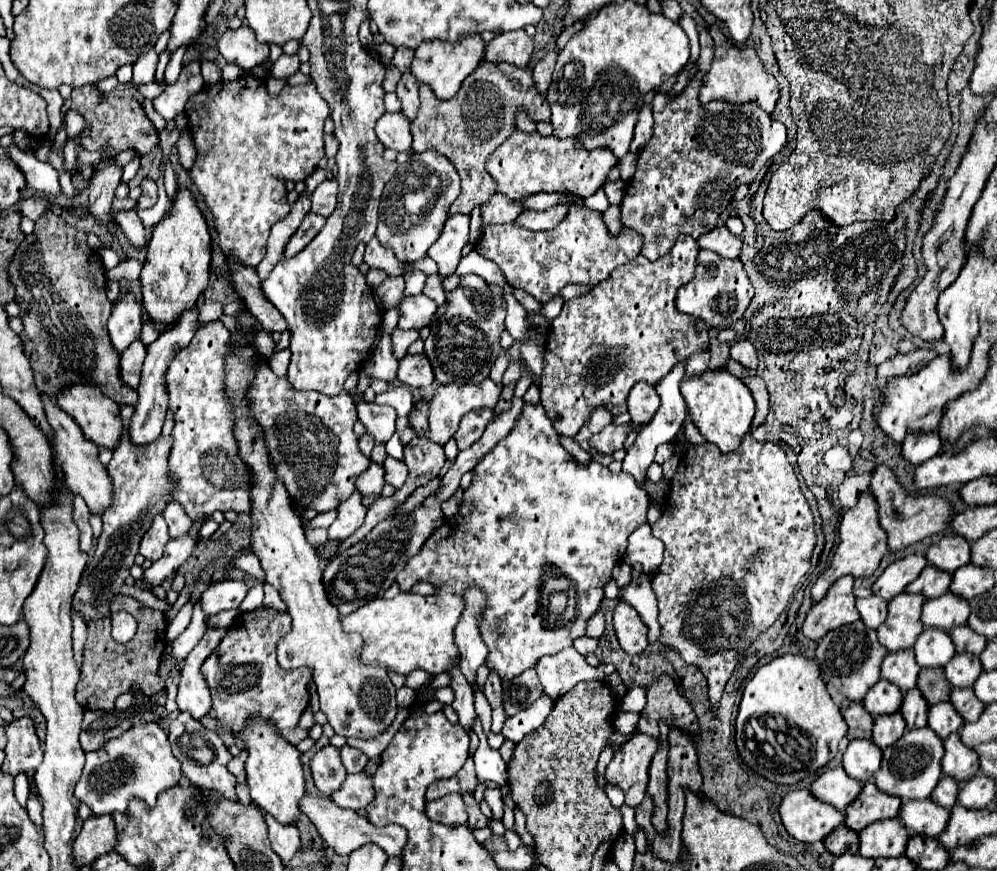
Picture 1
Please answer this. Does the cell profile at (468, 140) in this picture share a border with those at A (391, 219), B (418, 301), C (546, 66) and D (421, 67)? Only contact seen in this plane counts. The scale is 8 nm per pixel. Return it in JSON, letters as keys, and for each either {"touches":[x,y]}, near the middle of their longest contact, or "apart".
{"A":{"touches":[454,168]},"B":"apart","C":{"touches":[535,82]},"D":{"touches":[458,89]}}

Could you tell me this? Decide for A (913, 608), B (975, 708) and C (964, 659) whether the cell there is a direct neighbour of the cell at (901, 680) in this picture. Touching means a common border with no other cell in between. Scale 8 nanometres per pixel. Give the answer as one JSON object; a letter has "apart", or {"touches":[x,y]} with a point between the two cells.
{"A":{"touches":[900,649]},"B":"apart","C":"apart"}

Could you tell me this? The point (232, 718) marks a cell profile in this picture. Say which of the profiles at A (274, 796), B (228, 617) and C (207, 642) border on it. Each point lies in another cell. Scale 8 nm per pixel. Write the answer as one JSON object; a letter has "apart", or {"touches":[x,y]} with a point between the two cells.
{"A":{"touches":[272,722]},"B":{"touches":[234,620]},"C":{"touches":[204,675]}}

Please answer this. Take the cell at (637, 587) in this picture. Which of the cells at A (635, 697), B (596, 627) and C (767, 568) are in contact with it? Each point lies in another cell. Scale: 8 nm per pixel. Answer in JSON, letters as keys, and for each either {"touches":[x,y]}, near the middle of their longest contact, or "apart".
{"A":"apart","B":"apart","C":{"touches":[657,608]}}

